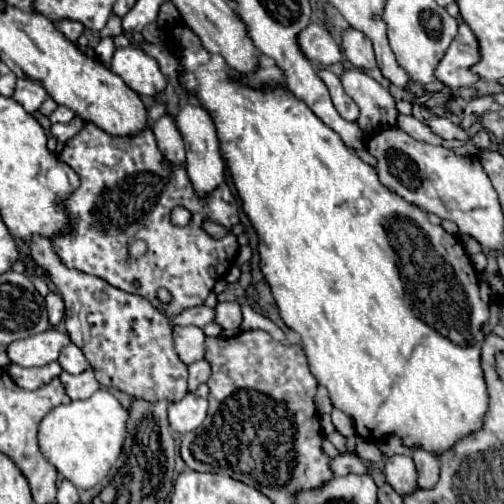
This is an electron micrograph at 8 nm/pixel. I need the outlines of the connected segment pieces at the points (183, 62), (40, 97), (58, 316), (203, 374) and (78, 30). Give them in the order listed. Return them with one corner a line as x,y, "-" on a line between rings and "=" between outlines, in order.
184,22
170,26
168,36
170,34
172,34
172,48
180,62
178,82
188,94
196,96
200,106
206,108
206,112
212,116
220,140
220,152
228,162
232,184
242,202
242,212
258,236
260,268
266,282
272,288
272,294
280,310
280,318
288,328
300,334
302,348
310,364
310,372
316,376
318,384
328,390
334,408
344,410
354,420
356,434
362,436
364,440
376,442
380,438
396,434
406,444
428,448
428,452
434,454
448,450
456,440
480,428
482,416
488,408
488,392
486,392
484,372
480,368
480,346
484,342
482,326
490,320
490,308
480,300
478,274
464,246
458,242
458,238
448,234
442,226
430,224
428,214
424,210
420,210
414,204
408,204
406,200
396,196
396,192
384,188
384,184
380,184
376,176
376,170
364,160
360,160
354,152
350,152
340,140
340,136
336,136
332,128
328,128
320,118
316,118
314,112
302,100
298,100
284,84
266,86
266,88
264,86
252,88
248,84
242,84
240,74
232,70
220,54
210,54
200,44
200,38
192,32
192,28
188,28
=
18,78
12,98
14,98
18,104
22,104
26,112
36,112
36,110
40,108
40,104
48,98
48,94
46,94
46,90
44,90
40,84
36,84
34,80
30,80
30,78
26,78
26,80
24,80
24,78
=
48,294
46,298
46,310
48,310
48,320
50,320
50,326
58,326
64,322
64,302
58,294
=
198,360
188,366
188,392
196,392
196,388
206,382
210,376
210,368
206,360
=
60,20
56,26
70,42
76,42
84,30
84,26
80,22
74,22
74,20

